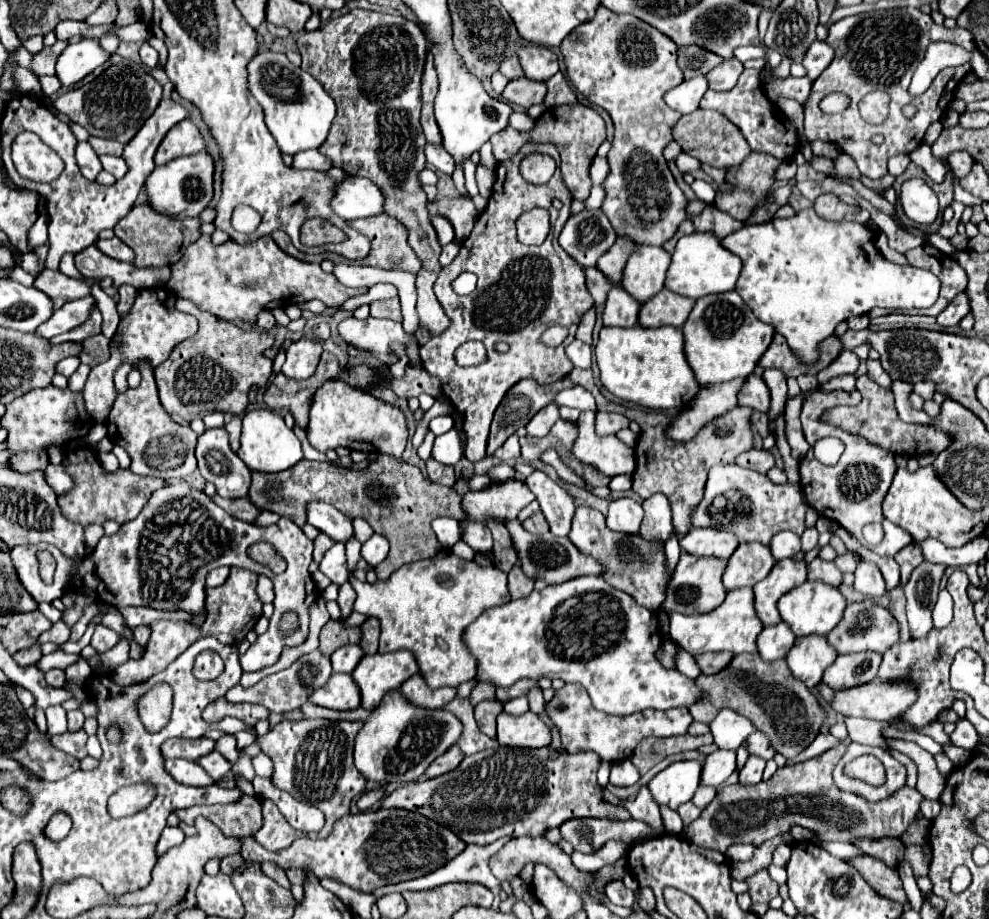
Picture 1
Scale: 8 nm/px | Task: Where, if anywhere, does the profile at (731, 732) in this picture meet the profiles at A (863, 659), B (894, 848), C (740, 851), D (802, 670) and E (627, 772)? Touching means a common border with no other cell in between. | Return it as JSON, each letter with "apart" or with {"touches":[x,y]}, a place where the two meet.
{"A":"apart","B":"apart","C":"apart","D":"apart","E":"apart"}

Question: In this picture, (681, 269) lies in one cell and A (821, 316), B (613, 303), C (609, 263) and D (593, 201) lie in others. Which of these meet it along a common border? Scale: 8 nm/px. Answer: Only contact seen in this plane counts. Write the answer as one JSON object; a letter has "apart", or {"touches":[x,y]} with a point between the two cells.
{"A":{"touches":[737,257]},"B":"apart","C":"apart","D":"apart"}

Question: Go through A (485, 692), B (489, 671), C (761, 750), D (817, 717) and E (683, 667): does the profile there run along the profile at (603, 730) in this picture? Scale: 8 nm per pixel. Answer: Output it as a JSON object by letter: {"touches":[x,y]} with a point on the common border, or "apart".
{"A":"apart","B":{"touches":[615,714]},"C":"apart","D":{"touches":[690,713]},"E":"apart"}

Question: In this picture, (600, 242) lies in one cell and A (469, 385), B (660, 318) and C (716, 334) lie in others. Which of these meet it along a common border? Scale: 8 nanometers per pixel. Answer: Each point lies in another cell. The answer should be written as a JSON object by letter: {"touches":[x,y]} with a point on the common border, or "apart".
{"A":{"touches":[565,250]},"B":"apart","C":"apart"}

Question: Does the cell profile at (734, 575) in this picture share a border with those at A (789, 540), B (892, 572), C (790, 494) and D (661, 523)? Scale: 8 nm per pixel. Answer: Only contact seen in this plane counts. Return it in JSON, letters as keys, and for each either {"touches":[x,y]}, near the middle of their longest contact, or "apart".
{"A":{"touches":[771,553]},"B":"apart","C":{"touches":[754,541]},"D":"apart"}

